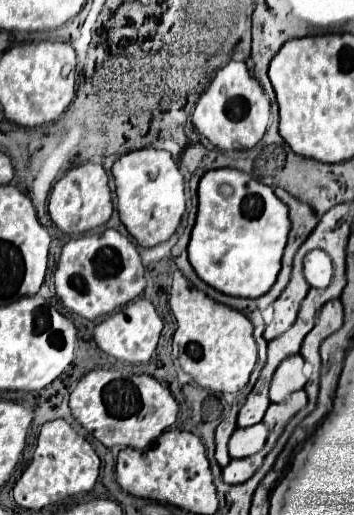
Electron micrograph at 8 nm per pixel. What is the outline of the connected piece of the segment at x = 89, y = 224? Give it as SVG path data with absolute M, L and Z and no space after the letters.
M86 162L82 166L76 166L68 170L52 188L50 202L48 202L48 212L50 218L56 222L56 226L66 232L66 234L82 234L90 232L110 220L114 206L112 206L112 196L108 188L108 176L102 164Z

